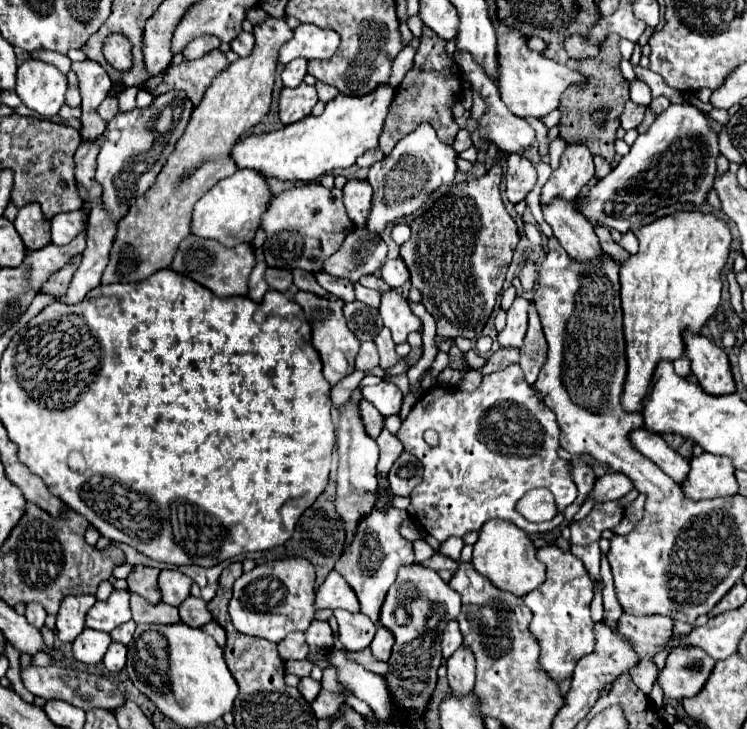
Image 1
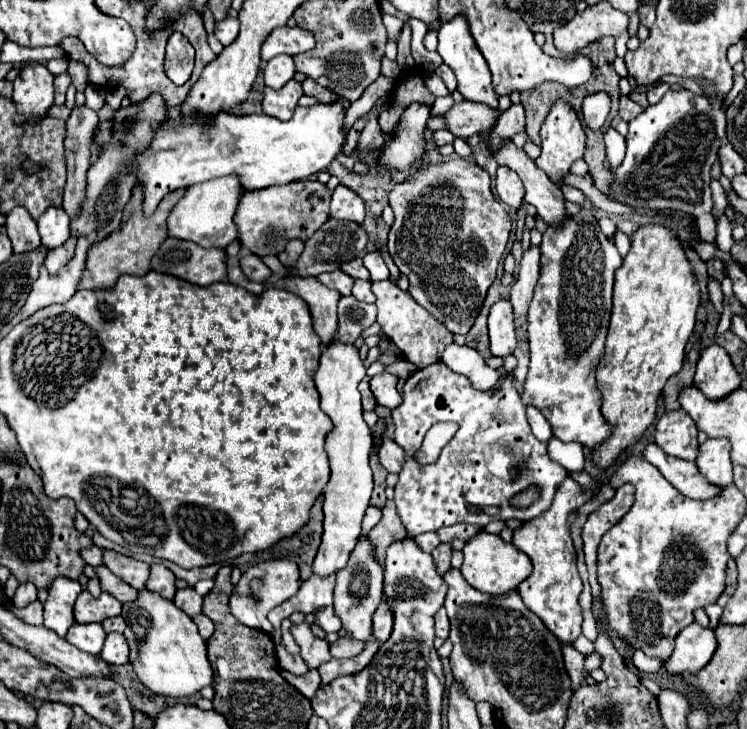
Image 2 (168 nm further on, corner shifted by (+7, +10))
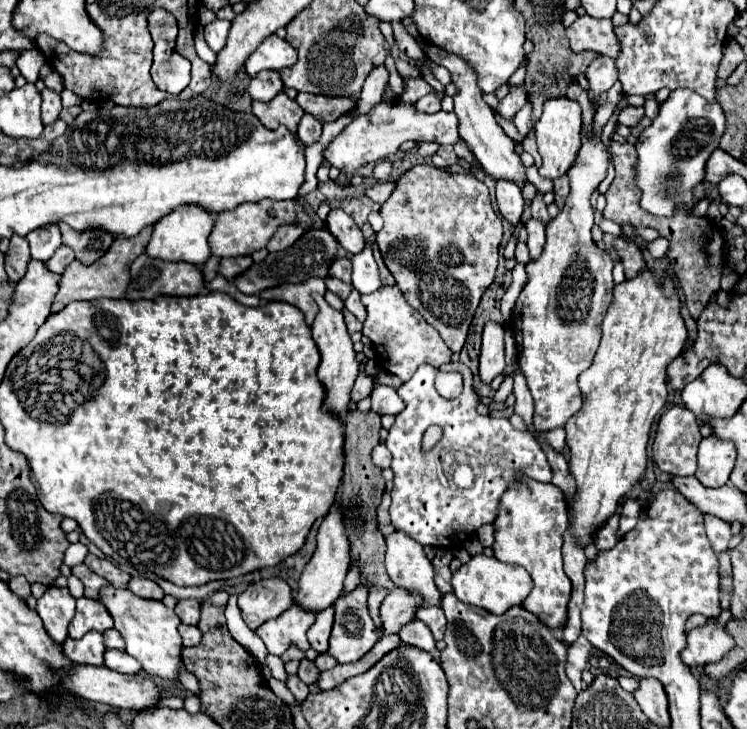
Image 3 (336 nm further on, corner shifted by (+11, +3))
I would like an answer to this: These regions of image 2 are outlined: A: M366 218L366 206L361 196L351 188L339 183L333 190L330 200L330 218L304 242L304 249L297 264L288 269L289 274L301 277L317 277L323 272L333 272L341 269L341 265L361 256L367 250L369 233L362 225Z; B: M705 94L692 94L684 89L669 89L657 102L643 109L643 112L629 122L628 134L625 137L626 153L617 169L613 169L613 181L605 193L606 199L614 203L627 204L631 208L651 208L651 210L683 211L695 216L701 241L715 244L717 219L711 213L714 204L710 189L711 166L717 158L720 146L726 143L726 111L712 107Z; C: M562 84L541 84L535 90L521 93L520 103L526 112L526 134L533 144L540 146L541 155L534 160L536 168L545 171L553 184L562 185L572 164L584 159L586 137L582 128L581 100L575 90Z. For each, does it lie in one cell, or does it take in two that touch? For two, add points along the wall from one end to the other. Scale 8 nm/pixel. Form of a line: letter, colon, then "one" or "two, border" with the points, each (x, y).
A: two, border (330, 217), (351, 219), (361, 224)
B: one
C: two, border (580, 118), (565, 101), (559, 99), (550, 108), (539, 128), (540, 147)

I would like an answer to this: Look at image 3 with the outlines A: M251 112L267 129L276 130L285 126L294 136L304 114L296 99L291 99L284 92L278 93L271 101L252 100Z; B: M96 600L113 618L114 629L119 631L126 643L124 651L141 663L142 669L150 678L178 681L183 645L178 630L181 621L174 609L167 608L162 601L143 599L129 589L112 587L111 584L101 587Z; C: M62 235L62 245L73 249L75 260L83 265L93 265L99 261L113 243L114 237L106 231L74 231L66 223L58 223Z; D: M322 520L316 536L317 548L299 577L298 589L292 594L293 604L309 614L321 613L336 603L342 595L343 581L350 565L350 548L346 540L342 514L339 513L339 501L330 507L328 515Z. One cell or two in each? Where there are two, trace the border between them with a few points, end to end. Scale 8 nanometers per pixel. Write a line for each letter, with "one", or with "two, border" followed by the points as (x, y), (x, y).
A: one
B: one
C: one
D: one

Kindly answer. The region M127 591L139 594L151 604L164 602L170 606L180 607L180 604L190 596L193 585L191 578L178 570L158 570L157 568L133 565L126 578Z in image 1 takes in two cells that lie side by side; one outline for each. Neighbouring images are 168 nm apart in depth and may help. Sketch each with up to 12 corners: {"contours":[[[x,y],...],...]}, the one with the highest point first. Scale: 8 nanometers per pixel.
{"contours":[[[133,565],[127,591],[151,604],[161,602],[160,570]],[[180,569],[161,570],[161,602],[174,607],[190,596],[191,578]]]}

